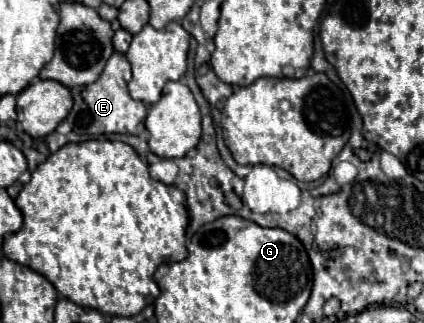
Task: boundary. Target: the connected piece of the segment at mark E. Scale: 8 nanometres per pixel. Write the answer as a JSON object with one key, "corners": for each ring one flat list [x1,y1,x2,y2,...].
{"corners":[[114,53,92,85,74,87,74,107,68,115,68,123,72,125,72,131,78,135,108,135,108,133,126,133,126,135,140,135,144,131,144,121,148,115,148,109,142,101,134,101,128,93,128,81,130,81,130,63,122,53]]}

